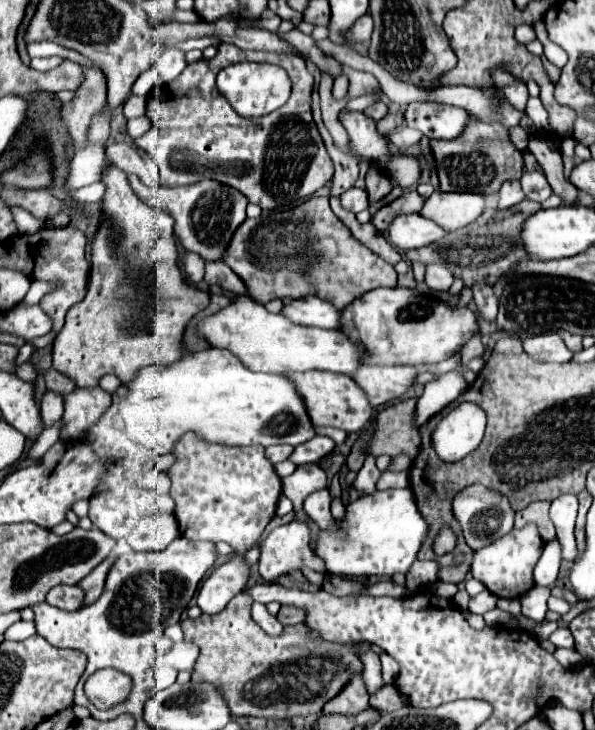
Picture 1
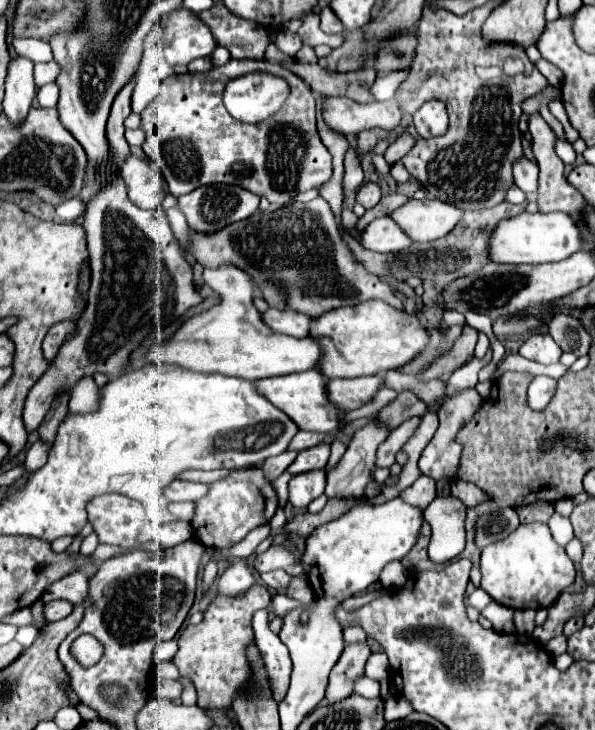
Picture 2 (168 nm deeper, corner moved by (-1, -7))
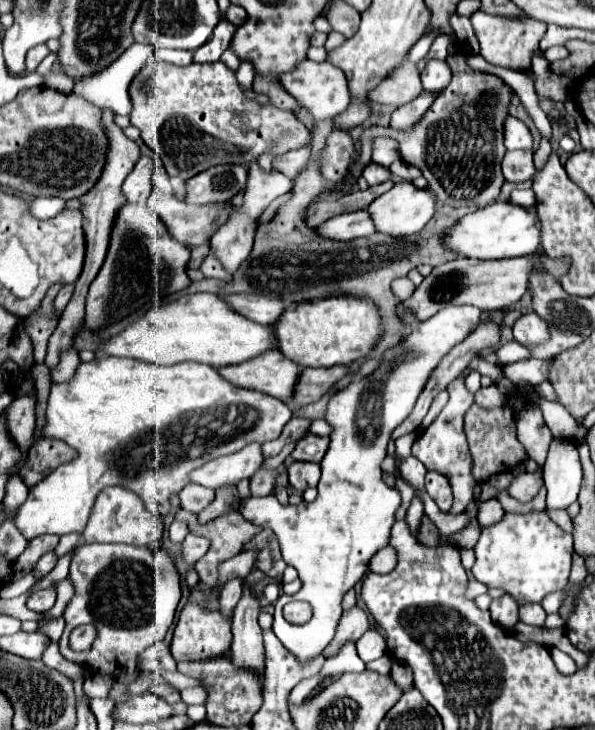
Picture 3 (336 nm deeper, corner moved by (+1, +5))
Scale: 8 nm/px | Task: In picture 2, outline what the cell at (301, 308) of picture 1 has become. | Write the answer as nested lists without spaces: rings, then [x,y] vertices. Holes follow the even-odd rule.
[[[269,308],[263,314],[263,322],[273,330],[273,332],[281,332],[281,334],[289,334],[295,338],[305,338],[309,336],[309,326],[311,326],[311,318],[303,316],[291,308],[279,310],[279,308]]]

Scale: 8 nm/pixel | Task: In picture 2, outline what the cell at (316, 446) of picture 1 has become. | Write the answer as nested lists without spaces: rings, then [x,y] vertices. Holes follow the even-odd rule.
[[[319,444],[307,450],[301,450],[295,458],[295,462],[291,464],[291,468],[287,468],[291,474],[301,474],[301,472],[309,472],[309,470],[317,470],[317,468],[325,468],[329,460],[329,444]]]

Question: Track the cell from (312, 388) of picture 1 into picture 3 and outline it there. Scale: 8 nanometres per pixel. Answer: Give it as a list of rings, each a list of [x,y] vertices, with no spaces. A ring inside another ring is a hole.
[[[275,350],[265,352],[265,356],[257,356],[257,360],[245,360],[245,364],[217,368],[217,372],[241,388],[259,390],[279,400],[289,400],[299,376],[299,366]]]

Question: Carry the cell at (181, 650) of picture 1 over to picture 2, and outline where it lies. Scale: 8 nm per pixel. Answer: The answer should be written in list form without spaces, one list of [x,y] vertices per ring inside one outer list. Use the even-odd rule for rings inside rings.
[[[179,676],[179,682],[183,686],[183,692],[181,692],[183,704],[195,704],[197,702],[197,692],[195,692],[195,686],[191,684],[191,680],[187,680],[185,676]]]

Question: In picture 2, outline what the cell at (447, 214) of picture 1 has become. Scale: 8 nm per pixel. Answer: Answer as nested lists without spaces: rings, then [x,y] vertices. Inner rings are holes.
[[[411,198],[405,206],[395,210],[391,218],[415,240],[433,242],[447,236],[463,220],[463,210],[445,204],[437,198],[427,198],[425,202]]]

